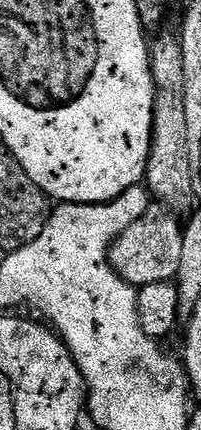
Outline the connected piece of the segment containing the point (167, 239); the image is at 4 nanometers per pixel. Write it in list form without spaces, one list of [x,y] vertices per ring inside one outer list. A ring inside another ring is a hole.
[[[149,204],[146,212],[122,236],[118,236],[108,252],[108,259],[131,286],[149,286],[155,282],[172,282],[178,272],[182,257],[182,236],[184,228],[181,219],[168,206]]]

